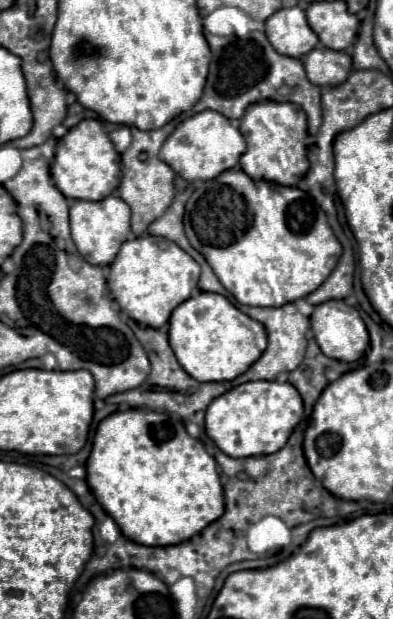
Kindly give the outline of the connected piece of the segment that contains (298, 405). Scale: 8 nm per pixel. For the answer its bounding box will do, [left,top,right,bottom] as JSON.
[206,382,304,458]

